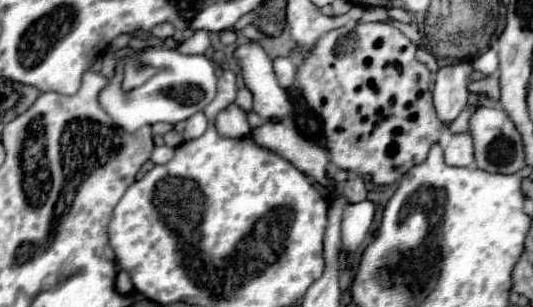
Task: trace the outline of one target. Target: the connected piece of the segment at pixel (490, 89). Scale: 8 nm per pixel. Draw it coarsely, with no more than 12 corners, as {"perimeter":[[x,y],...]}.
{"perimeter":[[498,77],[472,81],[470,93],[484,93],[488,99],[500,99]]}

